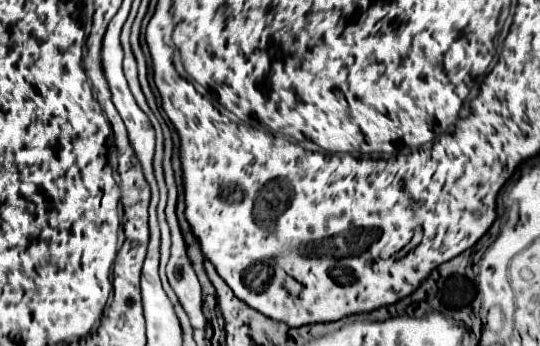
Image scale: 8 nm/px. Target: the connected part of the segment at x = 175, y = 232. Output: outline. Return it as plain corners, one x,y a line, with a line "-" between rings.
166,133
166,157
164,157
164,173
166,173
166,183
168,183
168,205
166,205
166,219
168,219
168,223
170,223
170,231
172,231
172,249
170,249
170,261
168,261
168,265
166,265
166,275
168,275
168,281
170,281
170,285
172,285
172,289
176,291
176,295
178,295
178,299
180,299
180,303
184,305
184,309
186,309
186,313
188,313
188,317
190,317
190,323
192,323
192,327
194,329
200,329
200,327
206,327
206,323
208,323
208,319
204,317
204,313
202,313
202,301
204,301
204,297
202,297
202,285
200,285
200,281
198,281
198,277
196,277
196,273
194,273
194,267
192,267
192,261
190,261
190,257
188,257
188,253
186,253
186,243
184,243
184,237
182,237
182,231
180,231
180,225
178,225
178,219
176,219
176,201
178,201
178,189
176,189
176,179
172,179
170,175
168,175
168,167
170,167
170,161
172,161
172,137
170,137
170,133

